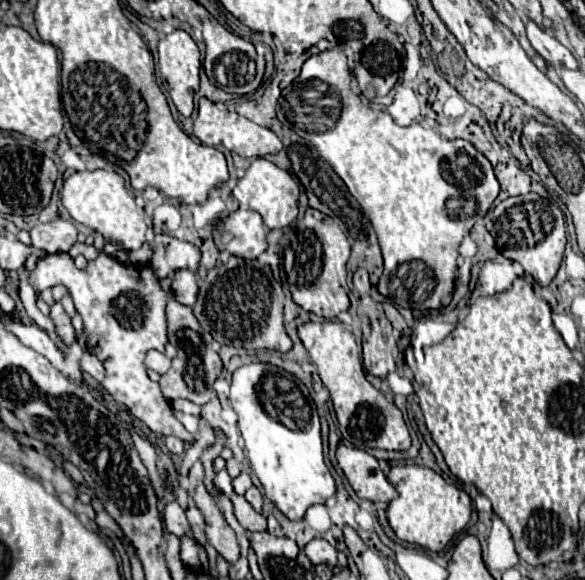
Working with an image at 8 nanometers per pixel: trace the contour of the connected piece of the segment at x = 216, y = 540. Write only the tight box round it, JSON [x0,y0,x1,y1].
[189,461,241,563]

